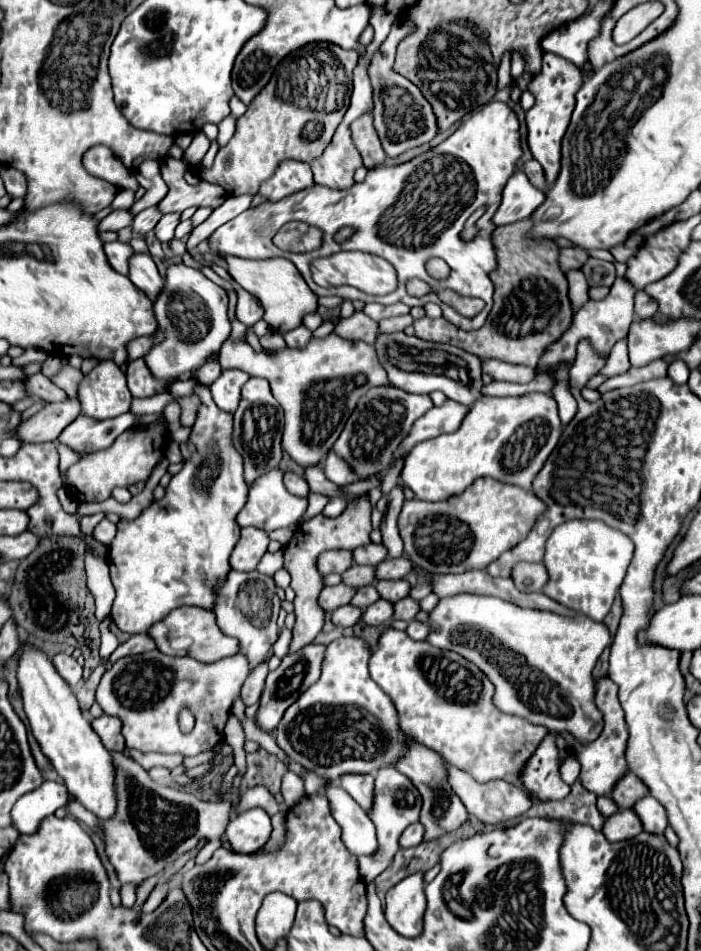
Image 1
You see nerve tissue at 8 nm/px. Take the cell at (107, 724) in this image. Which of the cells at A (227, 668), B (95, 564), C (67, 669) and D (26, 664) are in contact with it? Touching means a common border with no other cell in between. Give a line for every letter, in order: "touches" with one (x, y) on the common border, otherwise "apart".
A: touches (121, 728)
B: apart
C: apart
D: touches (99, 737)

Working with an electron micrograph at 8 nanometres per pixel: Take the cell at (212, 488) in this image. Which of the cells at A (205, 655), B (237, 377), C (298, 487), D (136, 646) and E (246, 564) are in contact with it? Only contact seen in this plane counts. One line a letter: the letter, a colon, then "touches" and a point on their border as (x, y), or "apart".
A: touches (178, 608)
B: touches (217, 405)
C: apart
D: touches (139, 633)
E: touches (233, 549)

